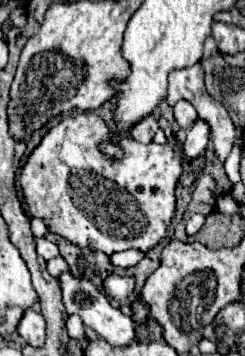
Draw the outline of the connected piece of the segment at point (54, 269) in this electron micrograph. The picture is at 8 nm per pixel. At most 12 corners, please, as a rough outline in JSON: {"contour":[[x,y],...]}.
{"contour":[[61,256],[47,262],[47,270],[57,278],[69,272],[67,262]]}

